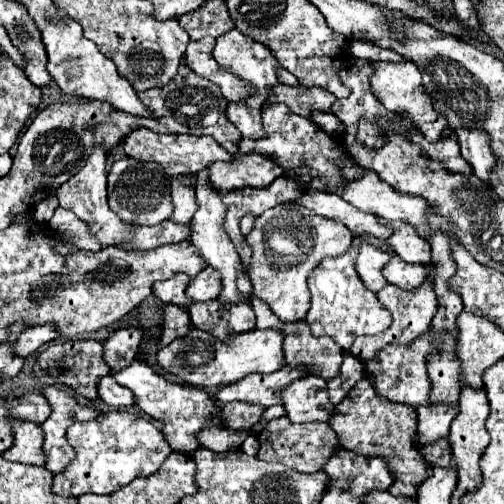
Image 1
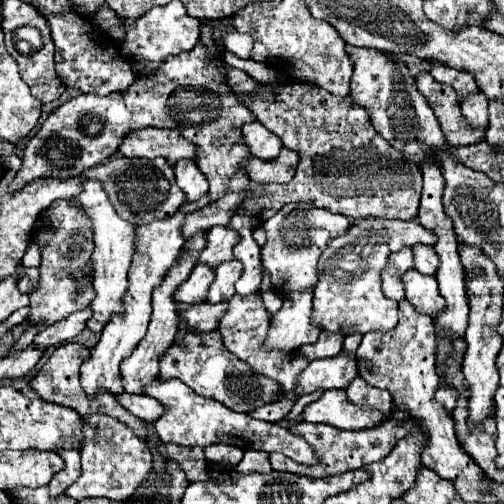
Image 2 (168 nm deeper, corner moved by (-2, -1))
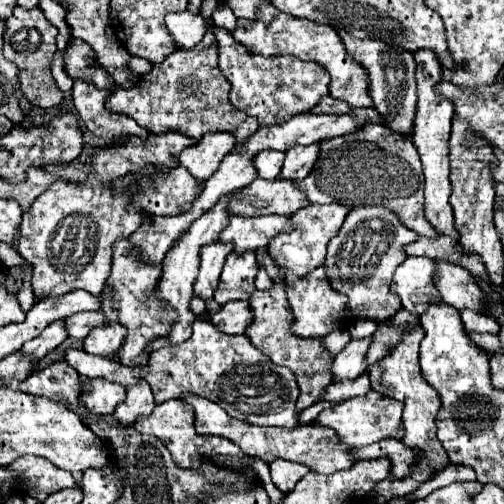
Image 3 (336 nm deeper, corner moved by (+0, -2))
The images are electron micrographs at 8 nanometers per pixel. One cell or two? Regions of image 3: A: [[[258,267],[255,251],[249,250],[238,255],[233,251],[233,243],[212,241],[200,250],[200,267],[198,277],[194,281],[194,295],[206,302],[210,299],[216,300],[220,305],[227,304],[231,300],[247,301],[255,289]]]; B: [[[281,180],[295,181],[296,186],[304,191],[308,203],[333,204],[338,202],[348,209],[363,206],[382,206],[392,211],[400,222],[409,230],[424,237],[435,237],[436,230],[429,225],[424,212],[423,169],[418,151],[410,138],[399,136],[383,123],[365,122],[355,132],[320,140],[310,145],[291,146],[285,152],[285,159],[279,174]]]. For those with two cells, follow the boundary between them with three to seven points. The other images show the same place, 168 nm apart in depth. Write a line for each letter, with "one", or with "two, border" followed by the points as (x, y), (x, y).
A: two, border (233, 251), (225, 258), (217, 286), (213, 291), (213, 298)
B: two, border (318, 143), (318, 153), (312, 169), (302, 179), (295, 181)

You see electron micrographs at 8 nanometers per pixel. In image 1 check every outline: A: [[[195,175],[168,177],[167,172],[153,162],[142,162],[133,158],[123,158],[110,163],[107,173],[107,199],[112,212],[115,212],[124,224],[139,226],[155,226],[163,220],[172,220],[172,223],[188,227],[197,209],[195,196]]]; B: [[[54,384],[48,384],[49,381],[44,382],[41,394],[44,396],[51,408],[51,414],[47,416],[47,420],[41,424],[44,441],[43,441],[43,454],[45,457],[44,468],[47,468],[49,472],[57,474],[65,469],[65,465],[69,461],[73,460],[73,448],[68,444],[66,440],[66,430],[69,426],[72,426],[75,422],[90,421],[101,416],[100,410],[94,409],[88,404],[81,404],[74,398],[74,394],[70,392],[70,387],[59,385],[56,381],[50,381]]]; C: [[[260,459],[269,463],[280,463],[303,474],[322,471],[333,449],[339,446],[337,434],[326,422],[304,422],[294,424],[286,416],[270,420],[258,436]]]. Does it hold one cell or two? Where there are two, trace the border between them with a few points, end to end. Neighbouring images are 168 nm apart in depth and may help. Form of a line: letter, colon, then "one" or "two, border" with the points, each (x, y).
A: two, border (172, 178), (169, 184), (172, 204), (169, 218)
B: one
C: one

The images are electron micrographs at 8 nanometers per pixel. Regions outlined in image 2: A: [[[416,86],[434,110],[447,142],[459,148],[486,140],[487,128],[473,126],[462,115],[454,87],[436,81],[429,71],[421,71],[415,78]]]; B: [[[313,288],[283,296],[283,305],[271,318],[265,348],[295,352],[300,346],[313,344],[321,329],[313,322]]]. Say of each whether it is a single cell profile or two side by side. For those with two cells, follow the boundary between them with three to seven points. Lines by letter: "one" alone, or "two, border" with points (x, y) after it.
A: one
B: one

